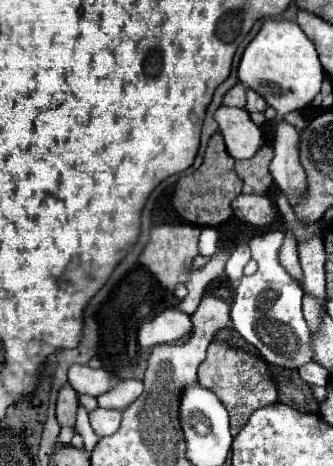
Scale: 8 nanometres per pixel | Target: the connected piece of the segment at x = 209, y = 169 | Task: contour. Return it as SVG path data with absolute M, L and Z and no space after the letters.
M216 132L210 138L210 142L208 142L208 148L206 148L202 166L196 172L192 172L192 174L182 176L178 180L176 192L172 196L172 204L174 204L176 212L186 222L206 228L206 226L218 226L218 224L226 222L232 216L230 204L242 192L242 180L234 172L234 162L236 160L226 150L226 144L224 144L222 134Z

